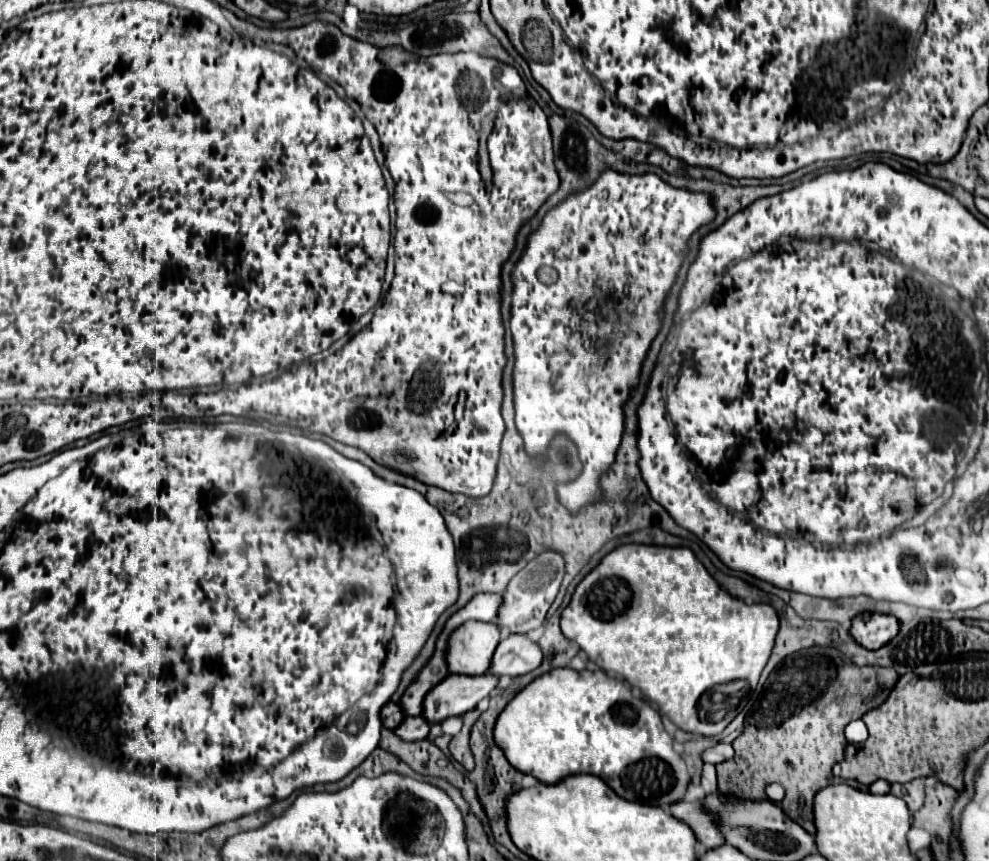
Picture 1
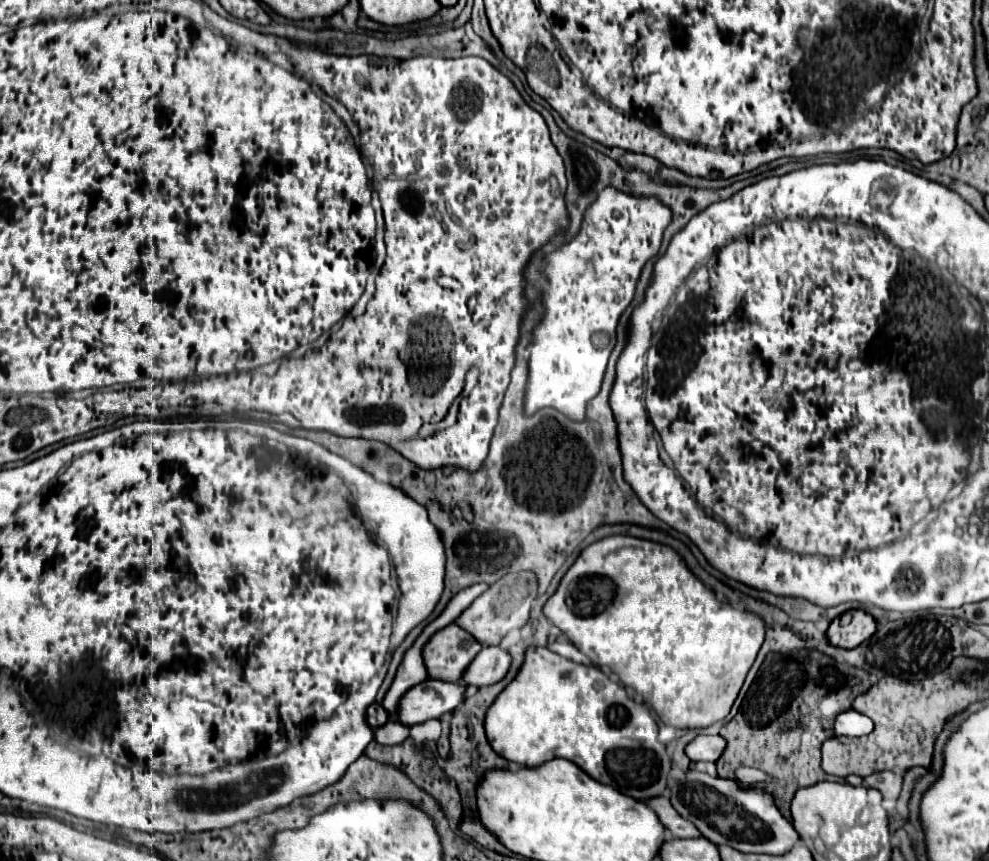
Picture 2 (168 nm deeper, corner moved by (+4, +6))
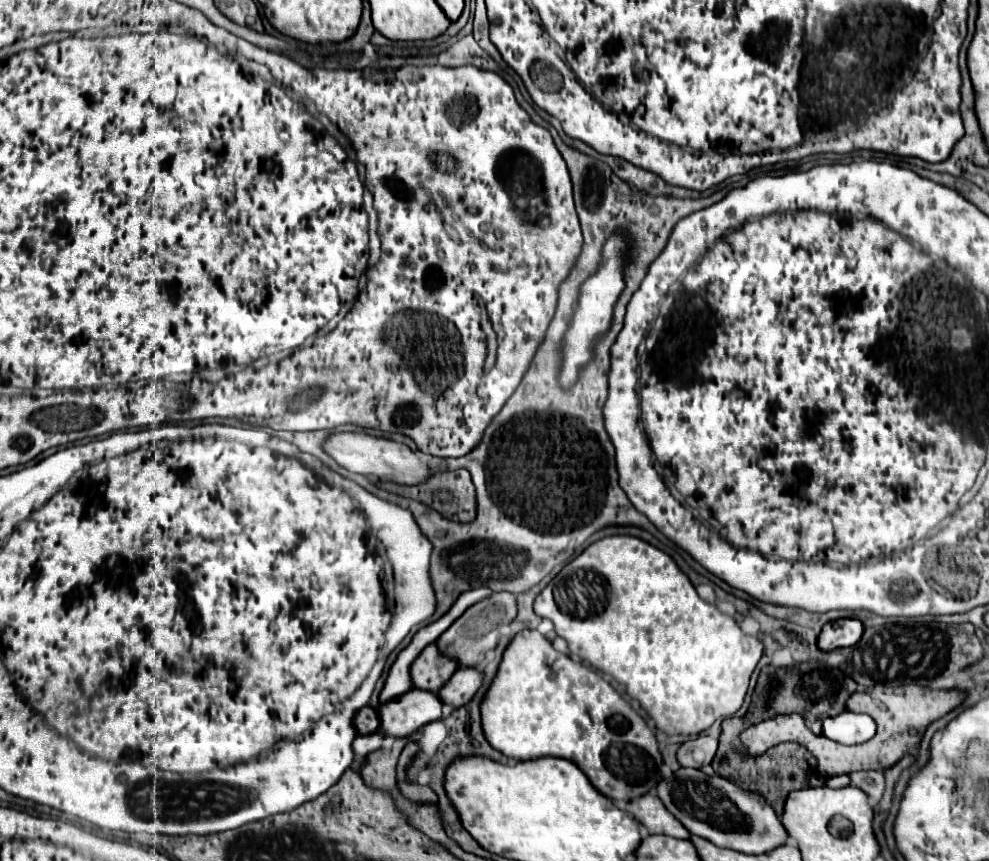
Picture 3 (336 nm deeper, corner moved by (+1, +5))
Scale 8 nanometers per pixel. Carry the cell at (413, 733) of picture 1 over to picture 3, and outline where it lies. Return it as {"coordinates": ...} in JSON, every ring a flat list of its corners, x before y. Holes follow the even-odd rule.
{"coordinates":[[378,731,376,733,370,733,370,735,356,737,356,745,354,745,356,755,362,757,364,753,372,753,372,751,380,749,382,747,382,741,384,741,384,733,378,733]]}

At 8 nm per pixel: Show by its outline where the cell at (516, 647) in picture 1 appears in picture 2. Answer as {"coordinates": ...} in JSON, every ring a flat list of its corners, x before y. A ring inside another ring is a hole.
{"coordinates":[[499,646,483,648,473,658,467,672,463,672,461,682,465,686,489,686,489,684,495,684,507,674,509,664,511,664,511,656,505,650,501,650]]}

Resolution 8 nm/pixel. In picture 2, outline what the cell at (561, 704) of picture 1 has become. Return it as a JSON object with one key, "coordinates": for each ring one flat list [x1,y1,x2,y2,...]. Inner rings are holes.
{"coordinates":[[527,648,521,670,495,698,485,716,485,732,491,748,509,762,533,768,553,758,567,758,593,780,635,800,655,798,667,788,671,760,665,754,665,746,657,740,657,730,657,722,645,706,631,700,625,688,611,682,597,666,571,662,547,648]]}

